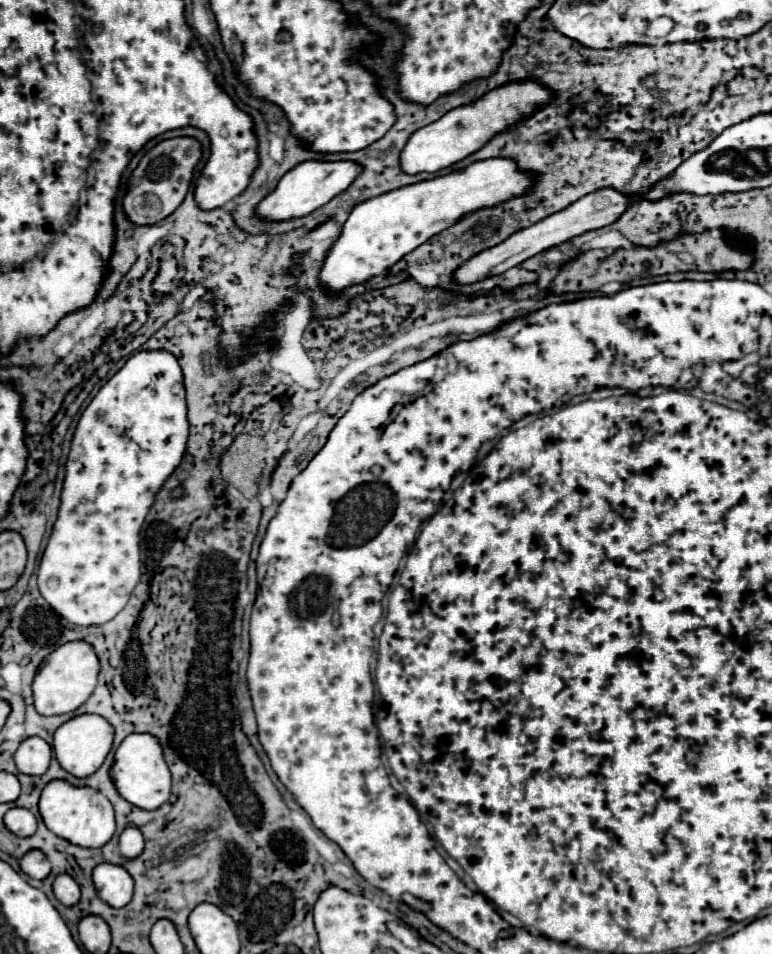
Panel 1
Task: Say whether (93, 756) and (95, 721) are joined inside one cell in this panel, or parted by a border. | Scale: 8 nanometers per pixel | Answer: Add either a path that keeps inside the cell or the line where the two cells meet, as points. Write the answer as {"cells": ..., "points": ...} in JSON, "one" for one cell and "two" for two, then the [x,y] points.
{"cells":"one","points":[[94,739]]}

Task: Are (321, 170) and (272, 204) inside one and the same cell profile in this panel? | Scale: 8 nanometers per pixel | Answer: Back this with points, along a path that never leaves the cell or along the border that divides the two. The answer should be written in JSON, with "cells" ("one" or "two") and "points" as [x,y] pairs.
{"cells":"one","points":[[295,190]]}

